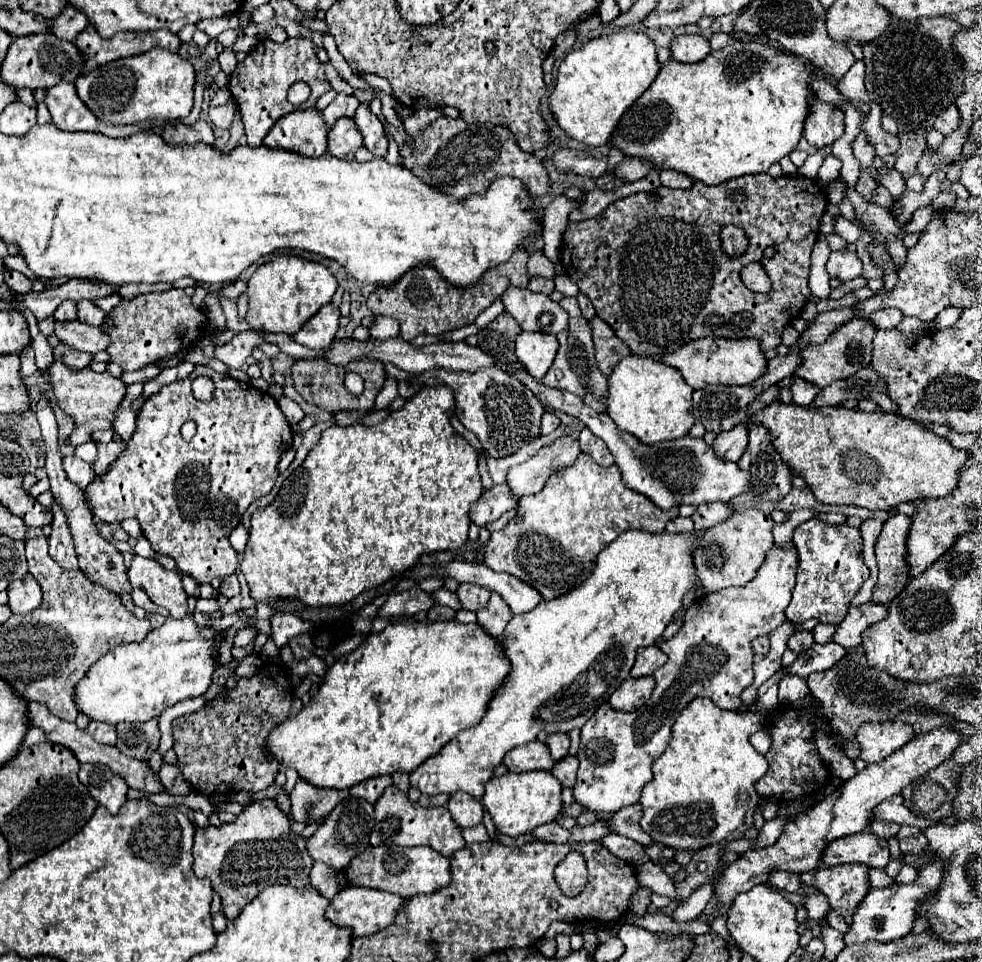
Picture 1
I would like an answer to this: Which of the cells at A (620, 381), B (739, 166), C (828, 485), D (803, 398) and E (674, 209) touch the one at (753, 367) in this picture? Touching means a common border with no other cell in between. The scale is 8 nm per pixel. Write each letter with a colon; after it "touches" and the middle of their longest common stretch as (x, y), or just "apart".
A: touches (679, 371)
B: apart
C: apart
D: apart
E: touches (717, 336)

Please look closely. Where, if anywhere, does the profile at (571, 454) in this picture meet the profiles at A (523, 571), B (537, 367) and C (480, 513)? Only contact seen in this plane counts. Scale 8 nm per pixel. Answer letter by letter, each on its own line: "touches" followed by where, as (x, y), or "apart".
A: touches (549, 477)
B: apart
C: touches (511, 491)

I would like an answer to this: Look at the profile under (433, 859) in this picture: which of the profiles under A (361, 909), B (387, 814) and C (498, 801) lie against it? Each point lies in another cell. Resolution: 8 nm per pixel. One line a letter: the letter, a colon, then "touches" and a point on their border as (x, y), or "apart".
A: touches (379, 889)
B: touches (412, 846)
C: apart

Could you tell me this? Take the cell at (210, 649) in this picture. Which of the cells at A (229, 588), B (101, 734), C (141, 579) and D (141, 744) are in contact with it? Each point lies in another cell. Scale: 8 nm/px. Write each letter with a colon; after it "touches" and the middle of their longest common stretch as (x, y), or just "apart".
A: apart
B: touches (103, 722)
C: touches (176, 617)
D: touches (135, 721)

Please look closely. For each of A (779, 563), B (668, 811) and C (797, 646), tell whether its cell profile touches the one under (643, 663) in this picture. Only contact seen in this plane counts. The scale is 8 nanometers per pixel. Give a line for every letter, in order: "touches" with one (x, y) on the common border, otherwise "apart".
A: touches (665, 662)
B: apart
C: apart

